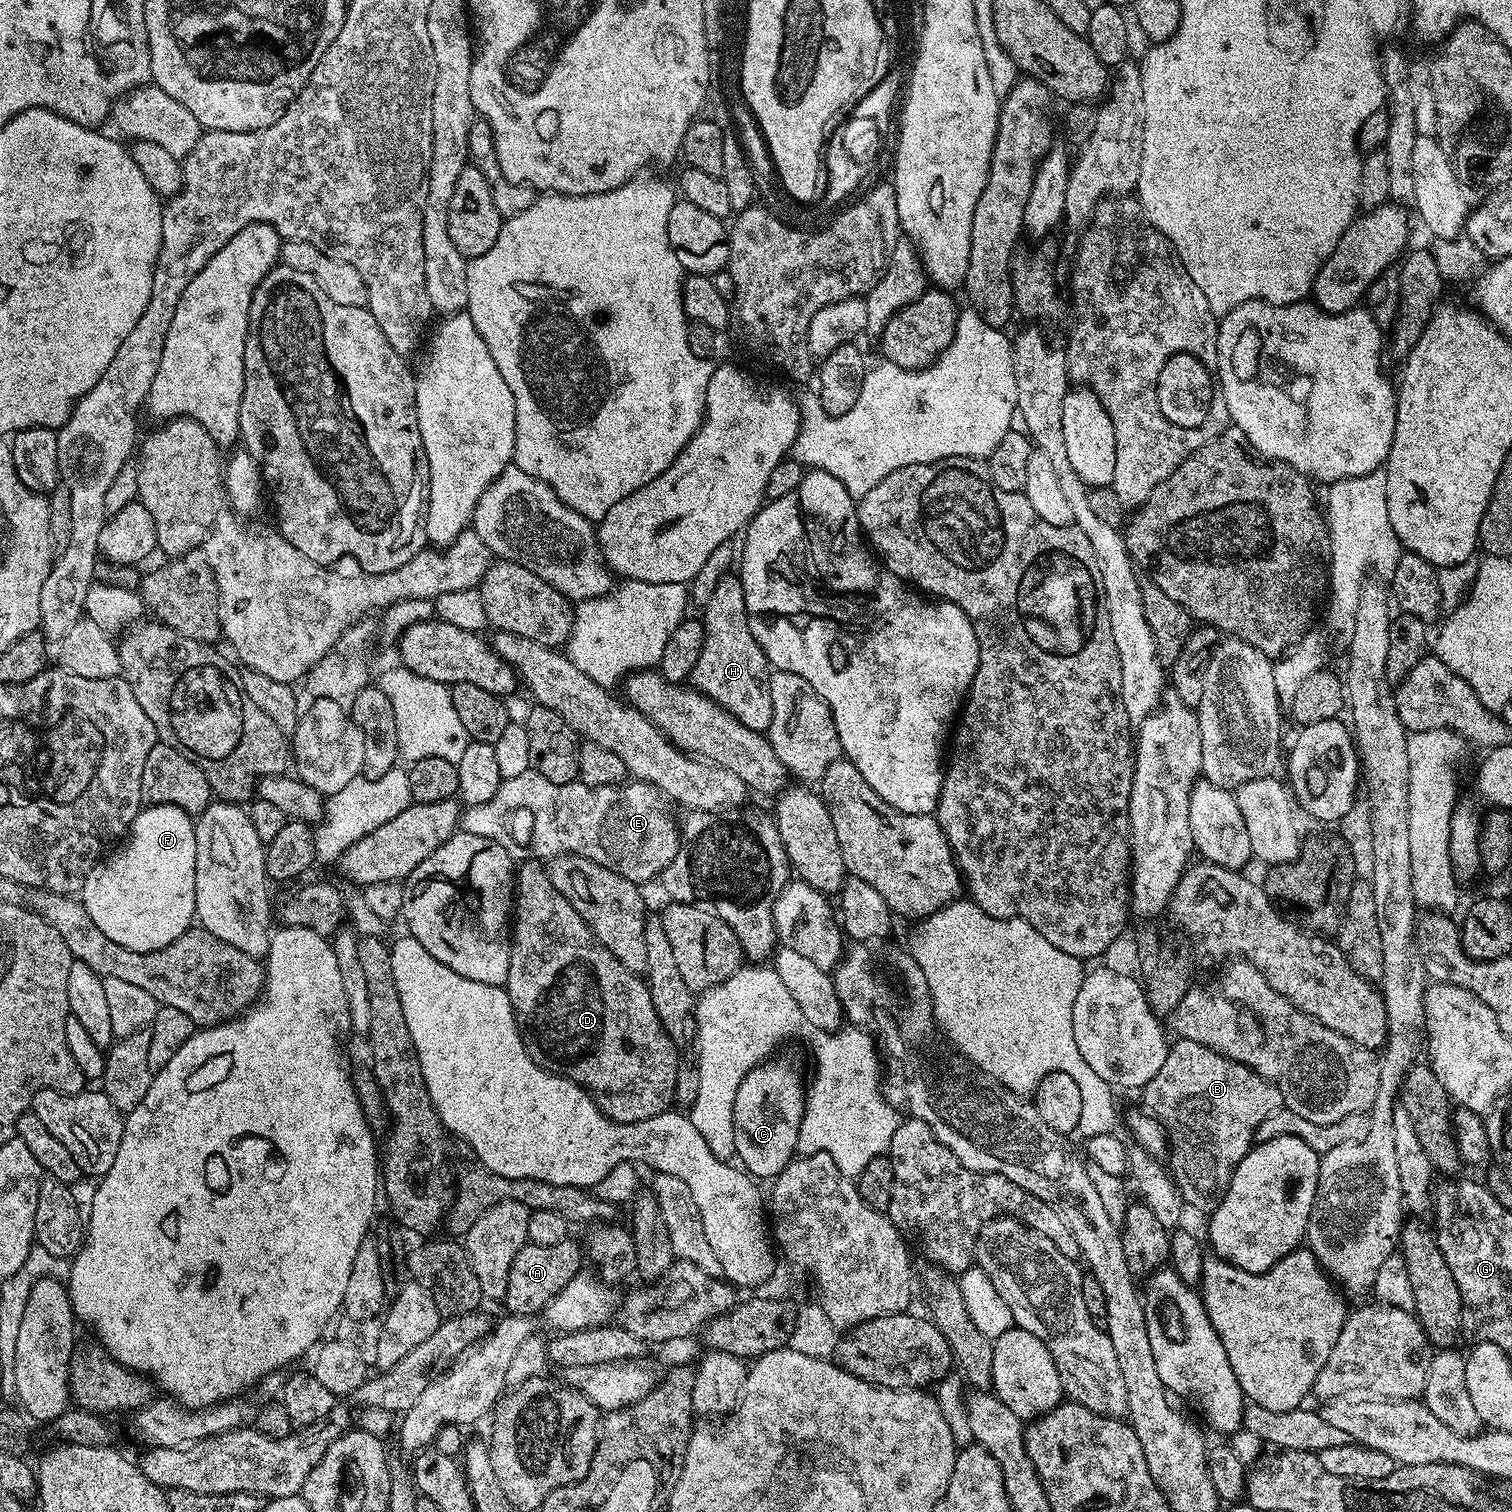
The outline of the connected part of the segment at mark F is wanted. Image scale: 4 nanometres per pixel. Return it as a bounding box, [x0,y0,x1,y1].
[78,804,196,952]

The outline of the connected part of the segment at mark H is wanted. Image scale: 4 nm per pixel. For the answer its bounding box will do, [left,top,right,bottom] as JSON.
[690,574,774,734]

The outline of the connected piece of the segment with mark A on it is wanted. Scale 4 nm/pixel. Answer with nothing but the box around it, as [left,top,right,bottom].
[502,1238,582,1317]

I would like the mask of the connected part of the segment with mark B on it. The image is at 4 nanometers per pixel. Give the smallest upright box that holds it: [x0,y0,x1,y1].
[1142,1039,1284,1214]

